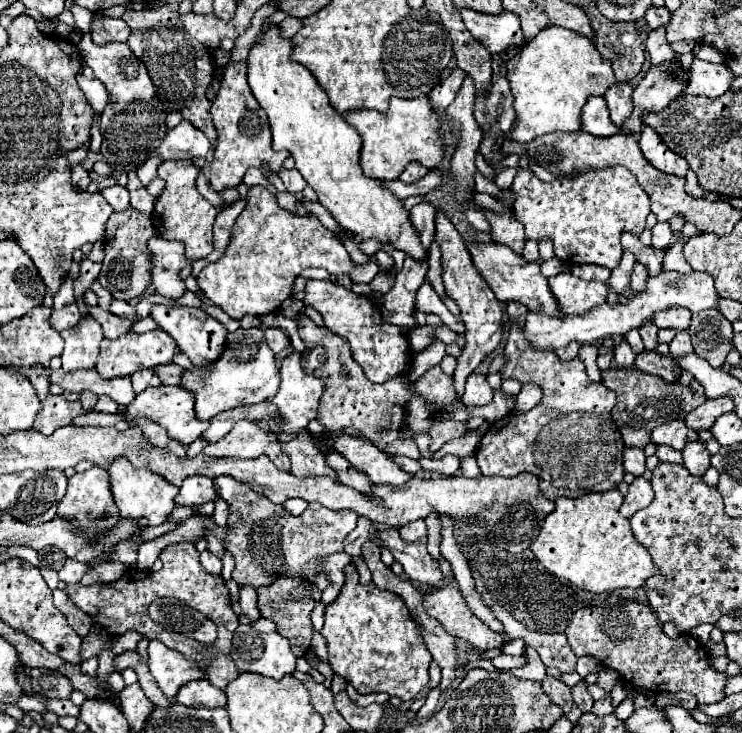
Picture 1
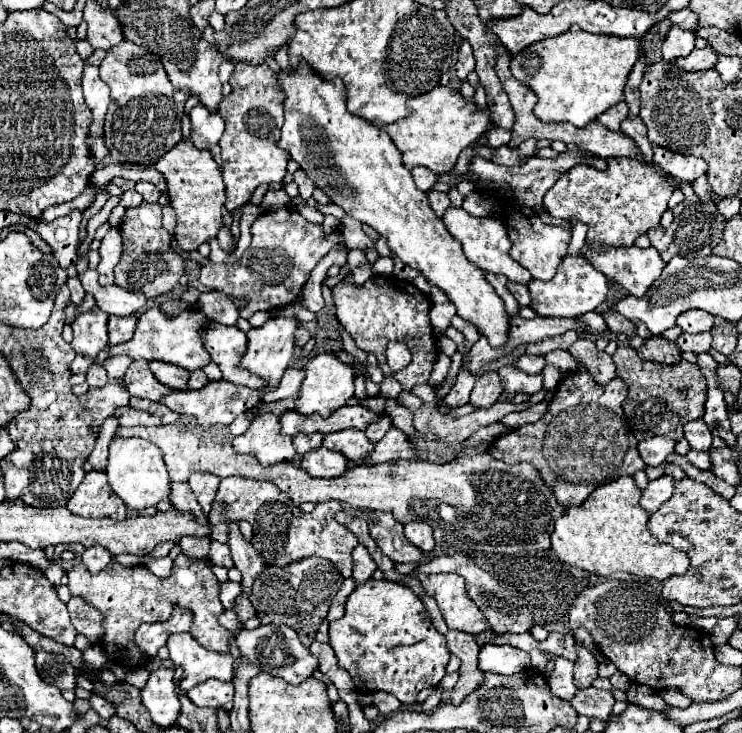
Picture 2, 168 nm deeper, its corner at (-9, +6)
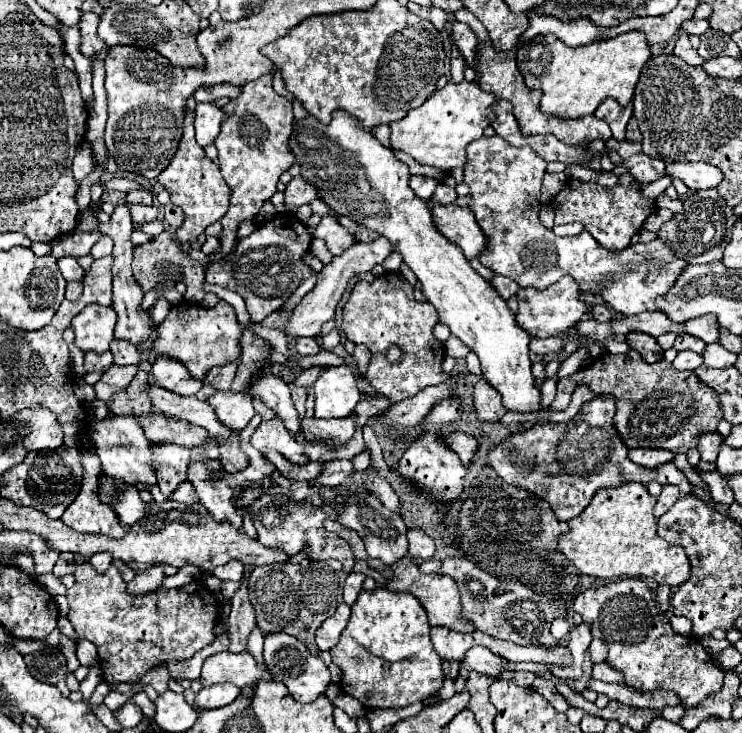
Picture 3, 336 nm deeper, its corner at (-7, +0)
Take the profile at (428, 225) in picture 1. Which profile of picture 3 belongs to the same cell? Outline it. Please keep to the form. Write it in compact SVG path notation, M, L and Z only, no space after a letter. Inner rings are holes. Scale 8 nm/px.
M439 184L429 202L433 202L433 204L453 204L455 198L457 198L457 194L455 194L453 188L447 188L447 186Z

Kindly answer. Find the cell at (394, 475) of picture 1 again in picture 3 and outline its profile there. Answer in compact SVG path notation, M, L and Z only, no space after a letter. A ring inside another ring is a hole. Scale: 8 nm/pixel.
M313 387L306 388L307 401L306 413L302 422L302 431L309 442L331 442L333 446L345 446L353 434L355 424L351 418L341 420L317 420L314 416L314 392Z

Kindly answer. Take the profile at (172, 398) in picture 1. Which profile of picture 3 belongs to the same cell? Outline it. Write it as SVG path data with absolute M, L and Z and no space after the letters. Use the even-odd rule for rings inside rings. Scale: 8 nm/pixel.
M217 390L211 398L207 398L207 402L215 410L219 422L223 422L235 432L241 432L247 422L255 416L251 396L245 392L235 394L231 390Z

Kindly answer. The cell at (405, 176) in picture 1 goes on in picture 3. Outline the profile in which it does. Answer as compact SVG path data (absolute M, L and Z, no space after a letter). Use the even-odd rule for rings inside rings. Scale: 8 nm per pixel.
M411 176L411 180L409 180L411 190L413 190L419 198L423 198L423 200L429 200L429 198L431 198L431 194L433 194L435 188L437 188L437 184L439 184L439 180L429 178L429 176Z

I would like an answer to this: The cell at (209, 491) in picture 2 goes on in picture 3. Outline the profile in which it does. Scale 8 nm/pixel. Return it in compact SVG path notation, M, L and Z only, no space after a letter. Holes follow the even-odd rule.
M183 482L183 484L175 490L175 494L173 494L171 498L173 498L173 500L179 500L179 502L185 502L185 504L189 504L189 506L199 502L197 492L195 492L195 488L193 488L191 482Z

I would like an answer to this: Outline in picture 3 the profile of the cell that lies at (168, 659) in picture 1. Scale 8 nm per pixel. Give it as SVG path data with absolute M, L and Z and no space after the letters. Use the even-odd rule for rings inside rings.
M219 652L203 662L201 670L201 686L213 686L219 682L231 682L239 688L247 684L255 684L259 680L271 680L271 674L265 666L257 666L249 652L233 654L233 652Z

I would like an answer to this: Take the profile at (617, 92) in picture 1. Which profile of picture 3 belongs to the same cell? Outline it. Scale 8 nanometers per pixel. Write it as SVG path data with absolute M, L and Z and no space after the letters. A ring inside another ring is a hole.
M613 138L605 142L605 154L617 152L621 156L621 166L637 180L637 182L655 182L665 174L665 162L659 158L651 158L641 150L639 142L615 142Z

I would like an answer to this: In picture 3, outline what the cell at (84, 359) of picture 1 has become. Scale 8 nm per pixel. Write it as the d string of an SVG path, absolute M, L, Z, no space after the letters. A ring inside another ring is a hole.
M99 304L85 306L85 310L71 322L71 328L75 332L75 346L83 352L107 352L109 342L113 340L115 318L117 314L113 308Z

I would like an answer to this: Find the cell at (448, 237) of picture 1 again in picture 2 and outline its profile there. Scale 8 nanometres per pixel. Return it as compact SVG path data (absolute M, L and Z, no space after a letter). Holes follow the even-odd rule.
M463 368L463 372L459 372L459 376L457 376L455 386L453 386L453 388L449 390L449 394L441 400L443 406L453 408L453 406L463 406L463 404L467 404L467 402L469 402L469 394L471 394L471 390L473 390L473 384L475 384L475 376Z

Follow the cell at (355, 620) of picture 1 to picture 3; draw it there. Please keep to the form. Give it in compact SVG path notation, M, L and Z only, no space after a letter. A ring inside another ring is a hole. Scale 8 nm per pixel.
M385 588L361 590L355 606L351 606L351 618L339 636L339 642L331 648L333 664L343 672L341 690L357 698L365 708L405 708L413 702L423 702L437 694L443 686L441 658L435 654L433 642L429 640L429 622L423 606L411 594L389 592Z

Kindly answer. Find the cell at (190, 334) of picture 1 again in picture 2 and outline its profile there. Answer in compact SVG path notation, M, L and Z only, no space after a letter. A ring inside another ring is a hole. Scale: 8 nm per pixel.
M213 322L209 328L205 328L203 340L211 360L221 366L223 378L227 382L243 384L253 390L259 390L265 384L265 380L241 366L241 360L247 352L247 336L237 326L223 326Z

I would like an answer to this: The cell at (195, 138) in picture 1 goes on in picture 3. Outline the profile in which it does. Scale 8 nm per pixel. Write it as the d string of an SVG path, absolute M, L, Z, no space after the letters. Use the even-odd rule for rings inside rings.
M215 102L197 104L197 108L195 108L195 132L197 132L197 144L199 146L213 144L213 140L217 138L217 134L221 130L223 118L225 116Z

